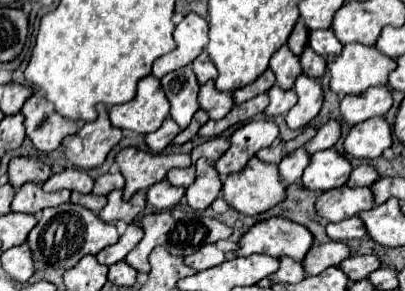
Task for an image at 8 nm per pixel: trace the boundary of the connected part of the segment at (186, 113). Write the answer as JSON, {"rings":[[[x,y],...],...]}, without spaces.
{"rings":[[[190,66],[164,74],[160,82],[170,102],[170,118],[176,120],[176,124],[180,124],[180,128],[184,130],[190,124],[194,112],[200,108],[198,106],[200,84],[196,82],[196,76]]]}

